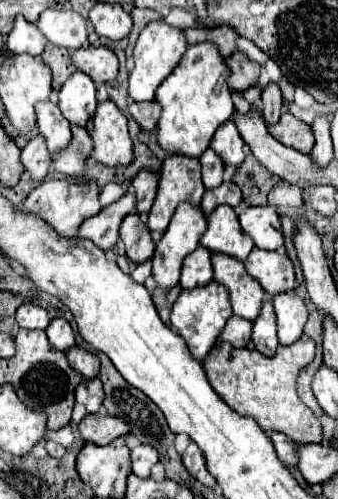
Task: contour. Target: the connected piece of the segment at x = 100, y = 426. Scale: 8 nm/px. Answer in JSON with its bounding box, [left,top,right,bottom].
[78,415,128,445]

